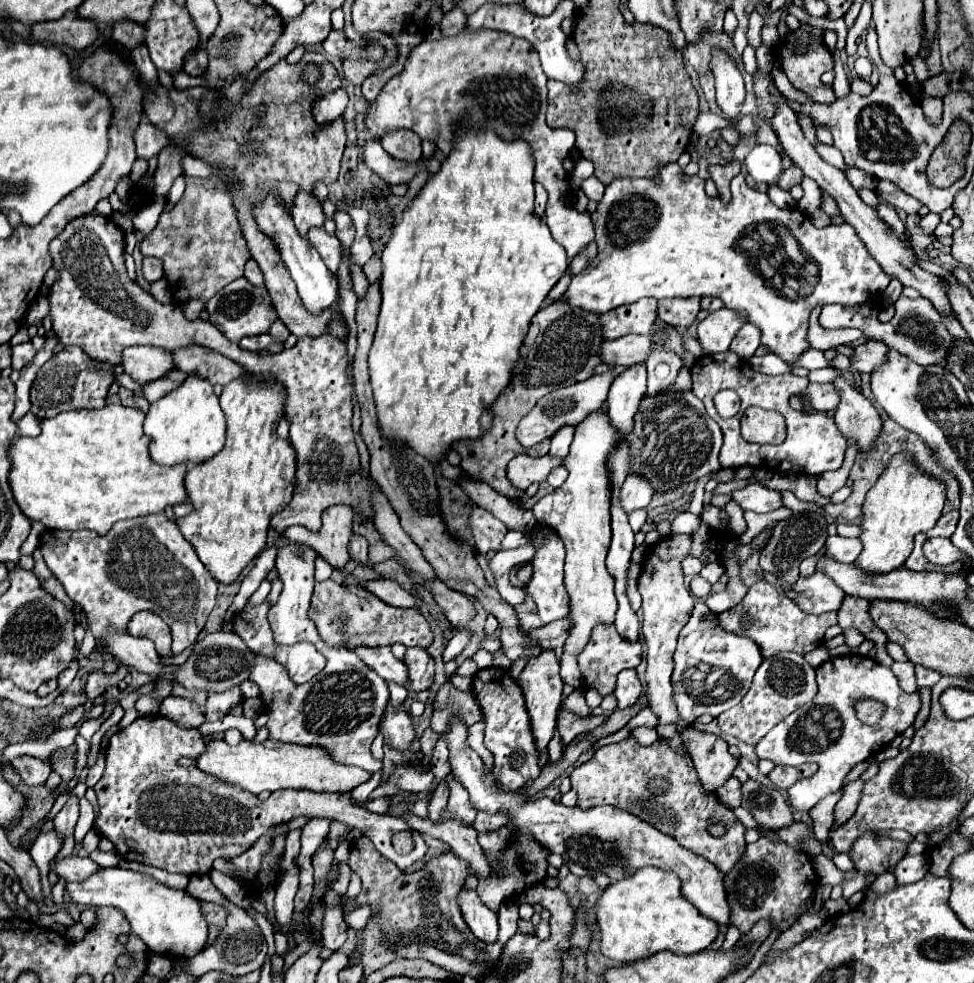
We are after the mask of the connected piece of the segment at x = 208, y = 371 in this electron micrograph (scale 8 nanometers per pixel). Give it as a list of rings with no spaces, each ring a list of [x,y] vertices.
[[[197,344],[177,348],[175,352],[171,352],[171,356],[175,360],[175,368],[179,368],[181,372],[197,372],[211,384],[225,386],[229,380],[243,376],[243,368],[237,362],[231,362],[223,354]]]

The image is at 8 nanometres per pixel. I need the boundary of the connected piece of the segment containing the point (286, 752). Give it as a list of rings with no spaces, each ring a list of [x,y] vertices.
[[[213,740],[207,744],[207,750],[197,760],[185,758],[181,762],[185,766],[195,764],[203,772],[213,774],[225,782],[237,784],[253,794],[259,794],[263,790],[275,792],[281,788],[343,794],[343,792],[351,792],[353,788],[357,788],[359,784],[371,778],[371,774],[361,768],[339,764],[325,748],[287,744],[279,740],[265,740],[261,744],[253,744],[251,740],[241,740],[237,746],[229,746],[225,740]]]

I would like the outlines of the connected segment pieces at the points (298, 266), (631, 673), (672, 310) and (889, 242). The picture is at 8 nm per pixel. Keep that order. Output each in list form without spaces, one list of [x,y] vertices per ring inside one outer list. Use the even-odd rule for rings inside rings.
[[[267,196],[263,202],[257,202],[255,206],[255,218],[257,218],[257,224],[259,228],[275,240],[279,252],[281,252],[281,258],[283,262],[287,264],[289,272],[291,272],[291,278],[293,282],[297,284],[297,292],[305,304],[305,308],[311,312],[311,314],[319,314],[323,310],[327,310],[335,298],[337,298],[337,278],[329,272],[329,268],[323,264],[319,252],[311,246],[311,242],[307,238],[301,238],[295,230],[295,224],[293,224],[293,218],[291,214],[283,208],[281,200],[277,196]]]
[[[623,670],[619,676],[617,676],[617,690],[615,690],[615,696],[617,696],[617,708],[627,708],[631,704],[637,702],[639,694],[641,694],[643,686],[637,678],[637,670]]]
[[[699,298],[659,300],[659,318],[675,328],[687,328],[699,314]]]
[[[781,104],[781,106],[779,106],[779,112],[775,112],[775,116],[771,118],[771,126],[775,128],[775,134],[779,136],[779,142],[781,142],[781,146],[785,148],[787,156],[791,158],[791,162],[793,162],[795,166],[799,166],[805,176],[813,178],[823,190],[827,190],[827,192],[837,200],[839,210],[841,210],[841,214],[845,216],[845,220],[857,230],[859,238],[865,242],[865,246],[867,246],[867,250],[871,252],[871,256],[885,268],[885,272],[887,272],[891,278],[899,278],[903,286],[911,286],[911,288],[919,290],[921,296],[929,298],[929,300],[933,302],[933,306],[935,306],[939,312],[953,314],[953,310],[951,310],[951,306],[949,306],[949,300],[947,300],[947,296],[945,296],[945,288],[939,284],[939,280],[937,280],[931,272],[925,272],[923,268],[919,268],[919,266],[915,264],[915,252],[909,250],[909,248],[905,248],[905,244],[897,238],[897,234],[895,234],[889,226],[883,224],[883,220],[877,216],[877,212],[875,212],[871,206],[867,206],[867,204],[859,198],[857,190],[849,184],[849,180],[845,178],[845,174],[839,172],[839,168],[827,164],[827,162],[815,152],[815,148],[813,148],[813,146],[807,142],[807,138],[803,136],[801,128],[799,128],[799,124],[797,124],[795,112],[791,112],[789,106]]]

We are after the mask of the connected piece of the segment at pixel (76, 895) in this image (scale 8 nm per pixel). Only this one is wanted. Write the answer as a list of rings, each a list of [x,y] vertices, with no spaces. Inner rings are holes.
[[[101,868],[83,884],[67,882],[65,888],[71,902],[79,906],[115,906],[123,910],[133,934],[137,934],[149,946],[149,950],[159,956],[189,960],[207,944],[207,922],[201,912],[201,900],[193,898],[187,890],[167,888],[149,874],[123,868]]]

